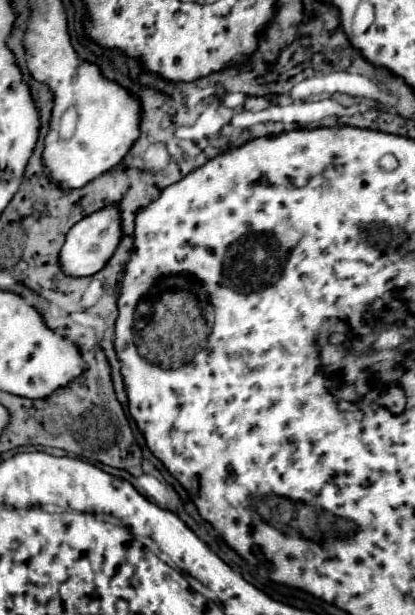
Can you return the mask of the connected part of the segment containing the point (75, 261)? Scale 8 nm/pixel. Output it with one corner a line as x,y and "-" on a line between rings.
107,205
101,211
81,219
77,225
71,227
71,231
67,233
65,245
61,247
61,253
59,253
59,267
63,267
63,273
71,275
71,277
95,275
97,271
101,271
105,267
105,263
115,253
119,239
121,239
119,211
115,205

